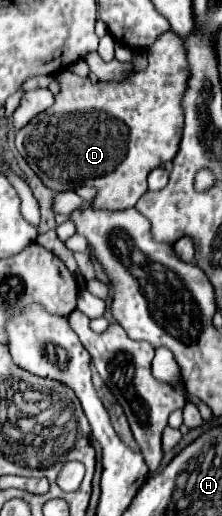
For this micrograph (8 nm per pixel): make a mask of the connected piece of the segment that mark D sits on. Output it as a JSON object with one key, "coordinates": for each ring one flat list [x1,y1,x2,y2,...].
{"coordinates":[[162,33,148,47,146,69,130,73,124,81,92,83,88,77,78,77,70,71,64,71,60,75,60,93,56,95,54,105,30,119,28,125,16,133,16,149,36,171,36,175,44,181,44,185,48,185,56,193,88,185,96,189,96,197,92,201,94,209,132,209,140,195,148,189,148,173,158,165,172,161,180,149,184,129,182,99,188,91,188,79,190,65,186,47,176,33]]}

